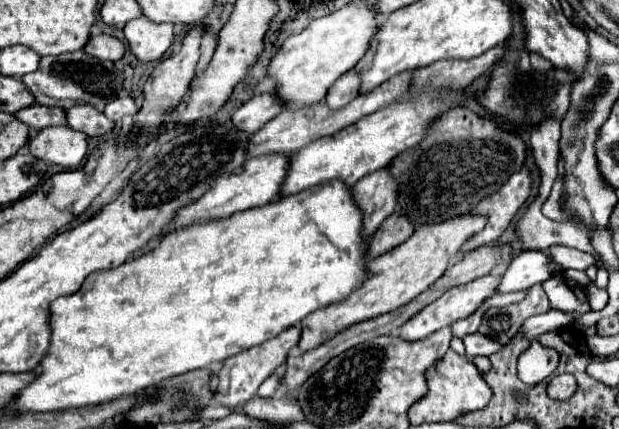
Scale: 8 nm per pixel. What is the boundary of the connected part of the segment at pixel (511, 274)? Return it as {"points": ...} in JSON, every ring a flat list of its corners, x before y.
{"points":[[524,250,516,254,510,266,506,268,498,292,528,290,530,286,542,284,558,272,562,272,562,268,550,258,550,254,538,250]]}

